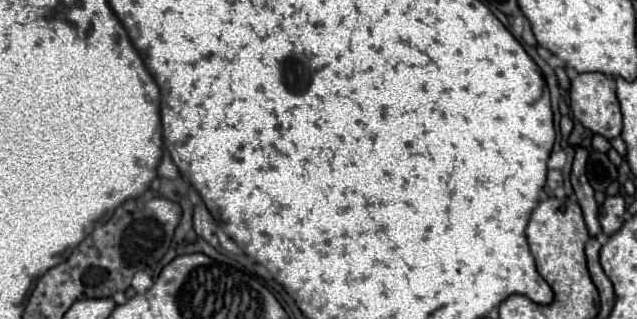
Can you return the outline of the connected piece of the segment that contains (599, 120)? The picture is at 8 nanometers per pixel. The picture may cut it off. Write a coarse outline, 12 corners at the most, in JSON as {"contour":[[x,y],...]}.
{"contour":[[571,80],[573,116],[607,140],[621,134],[615,80]]}

